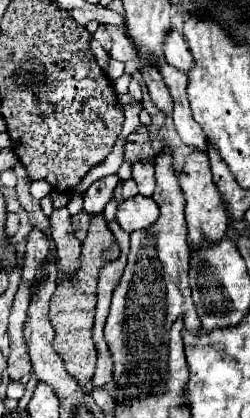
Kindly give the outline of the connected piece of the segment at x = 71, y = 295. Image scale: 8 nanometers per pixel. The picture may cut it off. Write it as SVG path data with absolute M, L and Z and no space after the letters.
M98 214L92 218L90 230L86 240L82 242L84 248L84 260L80 266L80 272L74 278L60 276L56 280L56 292L50 300L50 312L48 318L54 326L56 338L54 338L54 350L64 360L66 370L70 376L74 376L80 384L90 380L94 376L96 366L96 348L92 340L92 324L94 324L94 308L96 308L96 290L98 290L98 272L104 266L104 252L116 242L114 234L108 230L104 216Z

